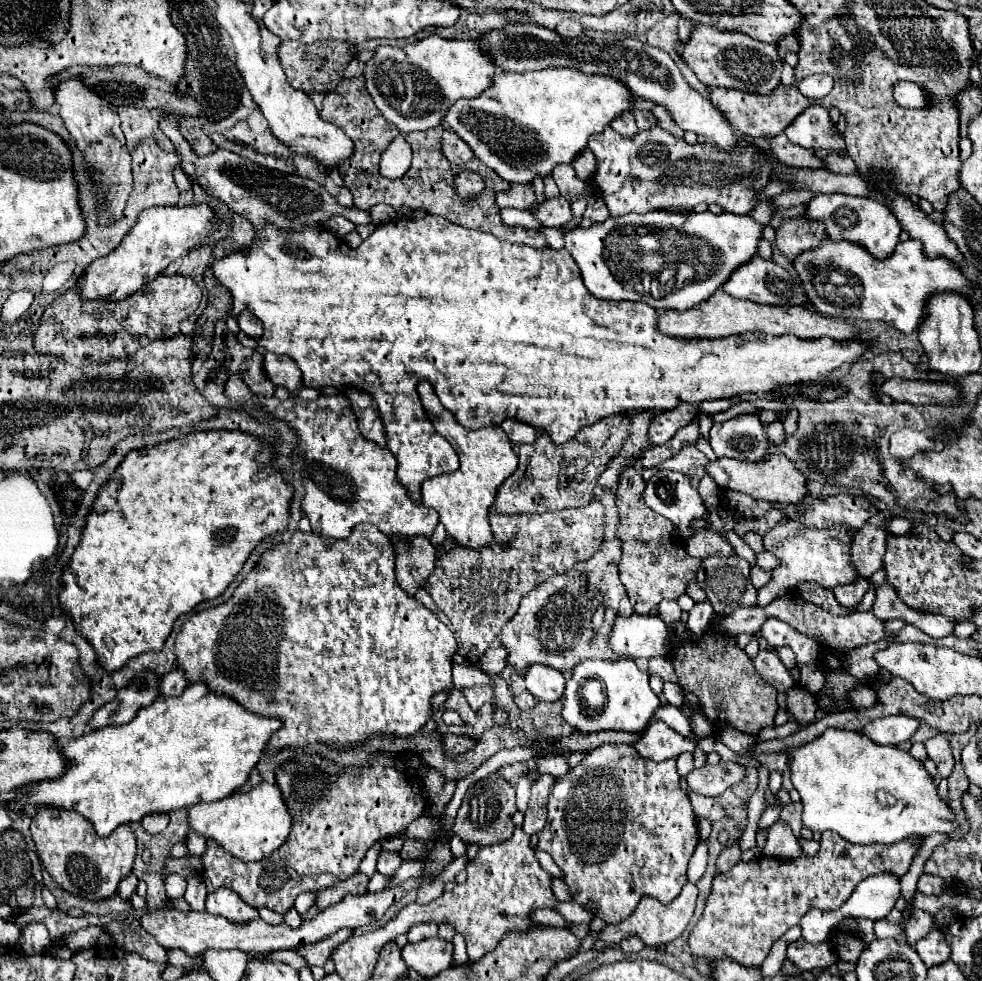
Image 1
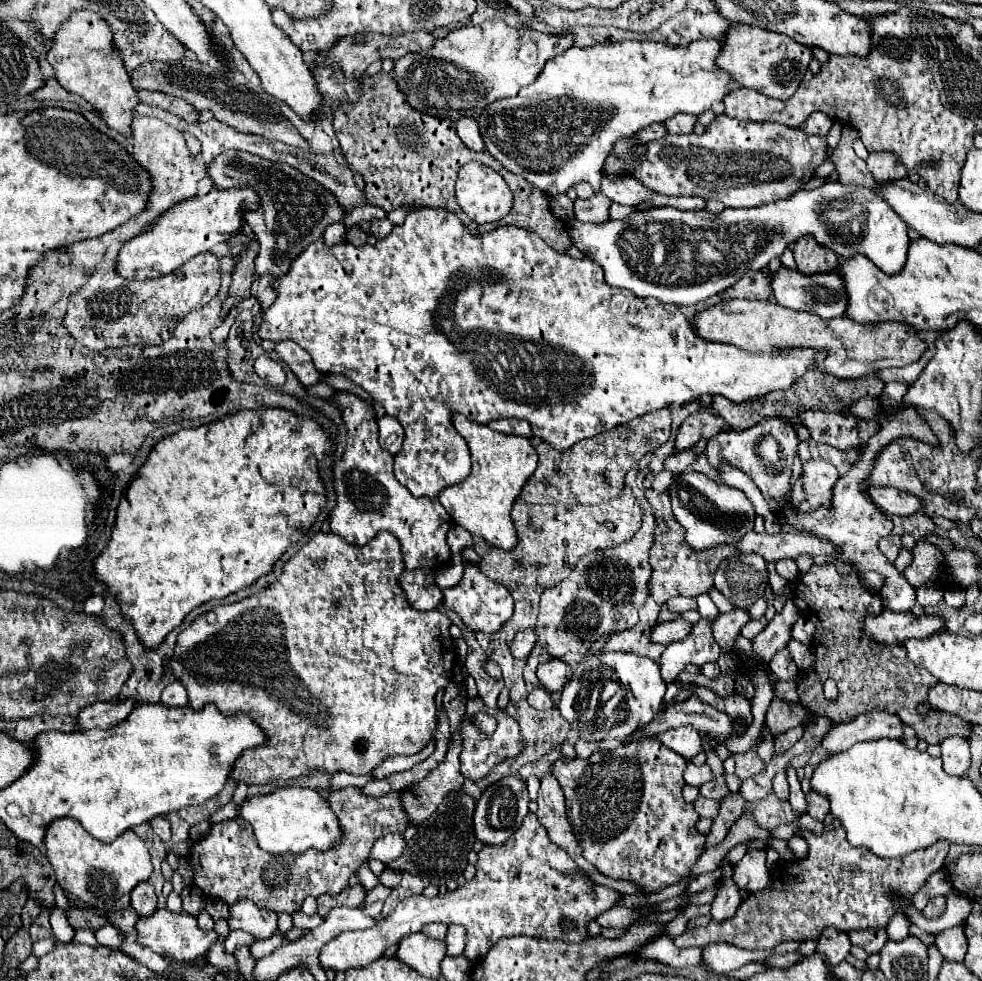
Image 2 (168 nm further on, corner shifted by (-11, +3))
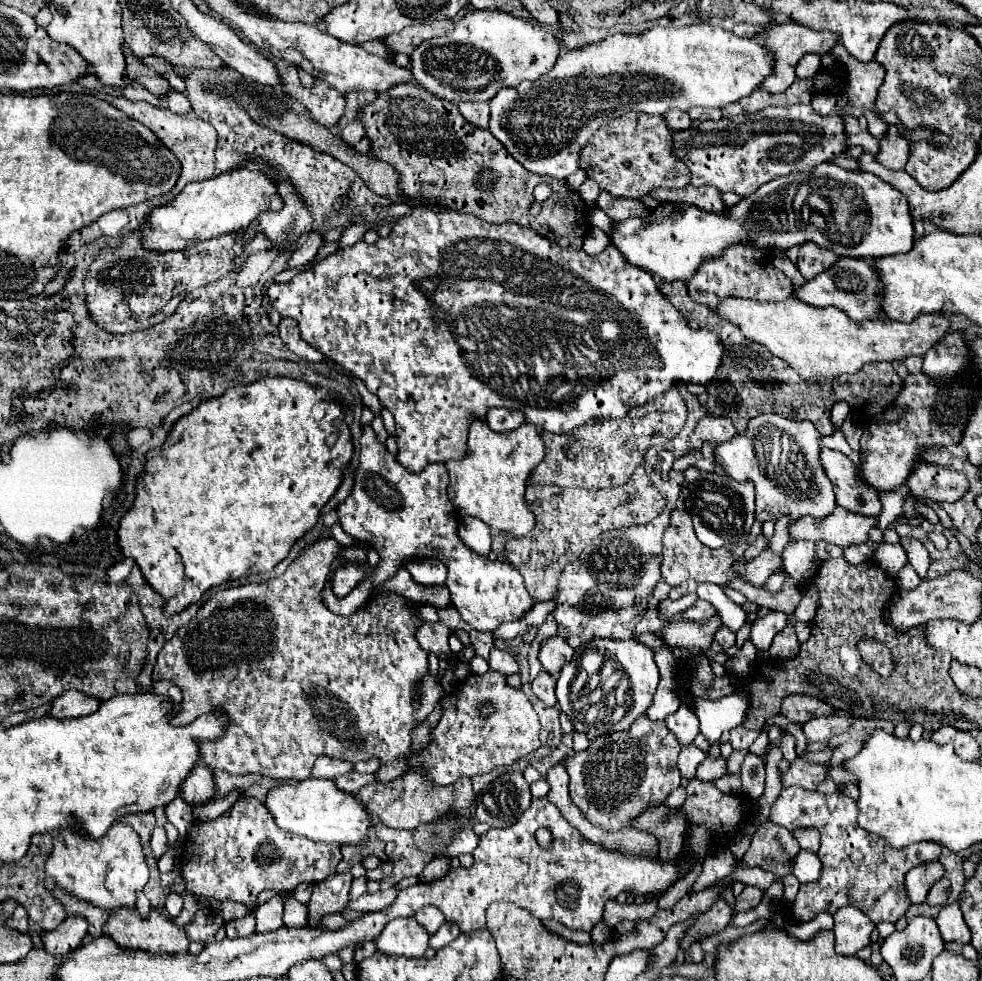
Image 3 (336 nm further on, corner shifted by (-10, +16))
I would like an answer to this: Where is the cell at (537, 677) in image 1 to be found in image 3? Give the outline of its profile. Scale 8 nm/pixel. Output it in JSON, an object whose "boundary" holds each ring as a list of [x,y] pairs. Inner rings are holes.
{"boundary":[[[552,636],[548,638],[542,648],[540,648],[540,654],[538,654],[538,660],[542,664],[542,668],[556,676],[560,672],[560,668],[570,662],[570,656],[574,654],[574,650],[566,644],[566,640],[562,636]]]}

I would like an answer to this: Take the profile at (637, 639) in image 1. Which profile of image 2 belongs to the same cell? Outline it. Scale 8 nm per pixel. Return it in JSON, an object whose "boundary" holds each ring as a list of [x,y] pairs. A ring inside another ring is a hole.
{"boundary":[[[675,619],[675,621],[659,623],[651,631],[651,641],[653,643],[669,645],[669,643],[675,643],[675,641],[685,639],[691,633],[691,629],[693,629],[693,623],[689,623],[685,619]]]}

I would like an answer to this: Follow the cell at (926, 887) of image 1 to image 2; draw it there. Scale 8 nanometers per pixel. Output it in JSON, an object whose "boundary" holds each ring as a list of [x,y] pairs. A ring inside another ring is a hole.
{"boundary":[[[833,823],[825,825],[821,835],[813,835],[813,833],[802,829],[799,836],[805,839],[807,845],[809,845],[809,857],[807,859],[781,861],[781,865],[777,865],[775,871],[771,873],[773,883],[763,891],[749,893],[741,901],[741,905],[739,905],[733,919],[729,919],[725,923],[711,921],[705,927],[685,929],[679,937],[673,939],[673,943],[675,945],[689,945],[689,947],[693,947],[693,945],[705,947],[709,943],[725,941],[725,943],[737,945],[741,949],[767,949],[767,951],[771,951],[783,941],[799,941],[801,943],[801,941],[807,941],[807,939],[815,939],[815,937],[819,937],[819,933],[825,927],[837,927],[839,931],[869,929],[869,927],[883,927],[885,929],[893,915],[903,913],[901,909],[897,909],[891,903],[889,895],[893,893],[893,895],[899,895],[901,899],[909,901],[921,889],[921,885],[927,881],[927,877],[943,867],[945,855],[949,851],[949,843],[939,841],[937,845],[931,845],[931,847],[915,851],[915,853],[909,853],[907,857],[883,859],[883,857],[877,857],[875,853],[871,853],[865,847],[853,847],[845,837],[843,827],[835,827]]]}

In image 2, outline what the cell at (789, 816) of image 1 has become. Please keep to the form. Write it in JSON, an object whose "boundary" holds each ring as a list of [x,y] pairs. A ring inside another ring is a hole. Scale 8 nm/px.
{"boundary":[[[815,791],[807,793],[807,813],[815,819],[825,819],[825,815],[829,813],[827,799],[819,797],[819,793],[815,793]]]}

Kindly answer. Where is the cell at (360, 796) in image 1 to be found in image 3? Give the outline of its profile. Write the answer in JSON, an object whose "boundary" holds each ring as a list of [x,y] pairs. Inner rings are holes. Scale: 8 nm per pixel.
{"boundary":[[[242,796],[224,816],[220,816],[212,822],[194,822],[192,824],[192,828],[186,834],[184,846],[182,846],[180,870],[182,870],[184,886],[188,892],[206,896],[206,898],[216,898],[216,900],[230,898],[230,900],[246,904],[248,908],[254,908],[256,896],[262,890],[272,888],[278,892],[292,892],[302,882],[316,884],[316,882],[332,876],[336,872],[336,866],[340,860],[342,860],[342,854],[340,854],[338,846],[314,844],[310,840],[302,840],[300,836],[290,836],[288,832],[282,832],[274,824],[274,820],[270,820],[270,814],[266,812],[266,808],[260,800]]]}

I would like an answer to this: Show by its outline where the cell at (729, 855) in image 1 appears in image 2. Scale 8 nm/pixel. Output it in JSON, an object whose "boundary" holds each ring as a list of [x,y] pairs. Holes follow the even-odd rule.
{"boundary":[[[723,863],[723,877],[721,877],[721,889],[717,891],[715,901],[711,903],[711,915],[713,919],[717,919],[719,923],[731,919],[735,915],[735,909],[739,907],[741,895],[739,895],[739,887],[733,883],[731,879],[733,869]]]}

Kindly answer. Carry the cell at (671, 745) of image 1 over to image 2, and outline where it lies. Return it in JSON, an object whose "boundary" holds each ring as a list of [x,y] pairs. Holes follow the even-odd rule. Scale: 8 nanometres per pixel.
{"boundary":[[[691,725],[669,729],[667,733],[659,733],[657,737],[659,737],[659,741],[661,741],[665,747],[669,747],[669,749],[673,749],[675,753],[683,755],[687,761],[691,761],[691,759],[701,751],[699,731],[697,731],[697,729],[691,729]]]}

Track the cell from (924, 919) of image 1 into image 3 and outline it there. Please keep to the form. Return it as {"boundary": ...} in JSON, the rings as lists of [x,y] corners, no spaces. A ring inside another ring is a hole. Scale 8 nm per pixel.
{"boundary":[[[942,878],[942,880],[934,882],[934,886],[930,888],[930,892],[926,896],[926,904],[930,904],[930,906],[942,906],[942,904],[946,904],[948,890],[950,890],[948,878]]]}

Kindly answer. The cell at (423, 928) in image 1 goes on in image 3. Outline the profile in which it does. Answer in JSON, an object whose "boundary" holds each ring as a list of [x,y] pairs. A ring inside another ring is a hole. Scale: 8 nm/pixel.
{"boundary":[[[426,906],[426,908],[422,908],[416,916],[414,916],[430,934],[434,934],[440,926],[442,926],[442,922],[444,922],[444,916],[442,916],[442,912],[438,910],[438,908],[434,908],[434,906]]]}

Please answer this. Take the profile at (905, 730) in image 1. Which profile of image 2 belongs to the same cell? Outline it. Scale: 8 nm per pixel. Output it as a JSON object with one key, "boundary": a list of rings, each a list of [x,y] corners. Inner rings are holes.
{"boundary":[[[871,711],[855,717],[855,721],[837,723],[831,733],[827,733],[821,741],[821,747],[827,753],[847,751],[851,745],[861,741],[875,741],[875,739],[901,739],[903,723],[885,711]]]}

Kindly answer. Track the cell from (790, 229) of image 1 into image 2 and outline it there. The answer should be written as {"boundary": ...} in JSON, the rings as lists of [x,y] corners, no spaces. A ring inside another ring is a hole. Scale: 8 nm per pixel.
{"boundary":[[[801,237],[793,245],[793,255],[797,261],[797,271],[803,275],[829,273],[839,265],[839,257],[833,251],[817,245],[817,241],[811,237]]]}

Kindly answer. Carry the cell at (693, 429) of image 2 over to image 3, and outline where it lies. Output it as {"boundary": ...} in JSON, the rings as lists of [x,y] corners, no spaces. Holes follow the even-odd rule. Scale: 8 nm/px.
{"boundary":[[[706,414],[702,420],[696,422],[696,428],[694,428],[688,444],[692,450],[696,450],[696,448],[702,448],[704,440],[714,444],[714,442],[730,440],[730,436],[734,436],[734,434],[736,434],[736,428],[732,426],[730,418]]]}

